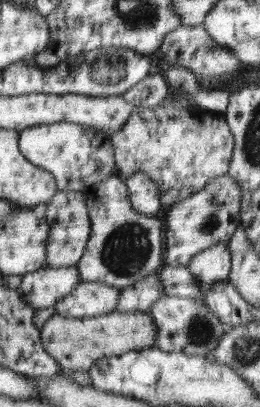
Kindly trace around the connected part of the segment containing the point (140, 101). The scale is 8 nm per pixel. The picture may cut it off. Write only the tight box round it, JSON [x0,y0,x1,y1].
[122,71,168,109]

